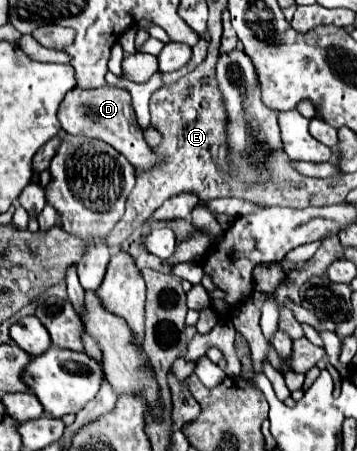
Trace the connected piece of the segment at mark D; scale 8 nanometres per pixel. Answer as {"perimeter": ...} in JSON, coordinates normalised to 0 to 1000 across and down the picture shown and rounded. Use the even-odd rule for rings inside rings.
{"perimeter":[[[277,193],[277,197],[199,197],[182,220],[171,224],[160,242],[160,259],[171,282],[199,295],[199,299],[232,299],[232,304],[261,304],[305,317],[317,330],[328,330],[339,344],[367,357],[378,370],[378,384],[401,384],[412,375],[434,375],[434,366],[451,361],[445,344],[434,330],[423,330],[406,308],[401,308],[401,286],[384,268],[367,211],[333,193]]]}

